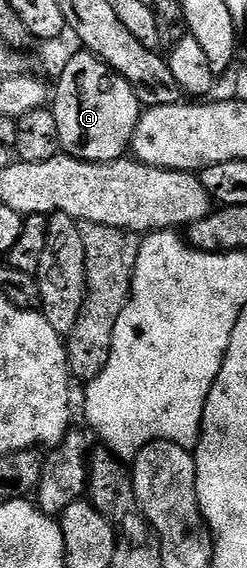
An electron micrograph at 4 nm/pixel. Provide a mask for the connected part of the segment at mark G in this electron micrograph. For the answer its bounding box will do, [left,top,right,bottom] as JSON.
[51,51,143,161]

